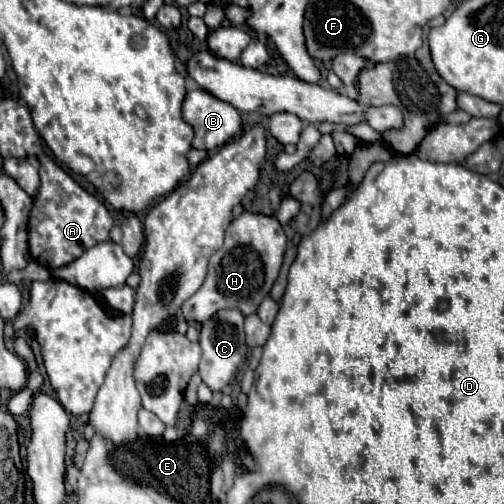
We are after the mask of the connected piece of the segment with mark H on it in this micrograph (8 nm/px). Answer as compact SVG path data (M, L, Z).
M243 211L227 227L223 247L217 249L209 259L209 273L205 277L205 283L183 303L185 319L193 323L205 323L215 315L215 311L227 307L235 307L243 315L255 313L279 275L285 247L287 237L275 217Z

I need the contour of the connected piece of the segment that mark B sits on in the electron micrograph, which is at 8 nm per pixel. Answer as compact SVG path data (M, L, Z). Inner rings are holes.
M195 89L195 91L187 93L187 97L183 101L183 119L193 127L193 133L195 133L191 147L203 149L203 151L221 149L227 141L237 137L241 131L241 113L233 105L213 97L211 93L207 93L203 89Z

